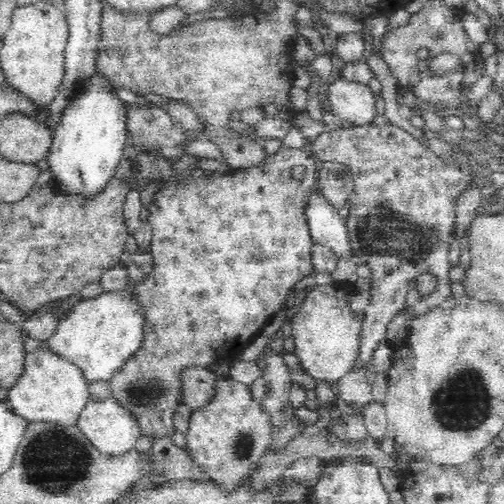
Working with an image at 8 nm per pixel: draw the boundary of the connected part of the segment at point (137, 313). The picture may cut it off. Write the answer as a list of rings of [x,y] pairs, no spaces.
[[[125,289],[104,290],[98,296],[76,303],[47,342],[56,351],[78,363],[88,381],[109,380],[140,350],[144,342],[146,318],[146,305],[134,292]]]

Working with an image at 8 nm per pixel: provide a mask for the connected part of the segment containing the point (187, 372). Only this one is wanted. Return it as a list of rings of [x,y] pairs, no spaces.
[[[198,365],[185,366],[180,374],[181,400],[192,409],[203,405],[213,389],[216,375]]]

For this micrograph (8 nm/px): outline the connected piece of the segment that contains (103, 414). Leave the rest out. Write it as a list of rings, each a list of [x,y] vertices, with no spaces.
[[[113,394],[106,396],[106,398],[100,398],[100,400],[90,397],[80,411],[77,424],[91,443],[97,446],[100,452],[107,454],[128,452],[132,446],[136,445],[143,432],[136,413],[126,407]]]

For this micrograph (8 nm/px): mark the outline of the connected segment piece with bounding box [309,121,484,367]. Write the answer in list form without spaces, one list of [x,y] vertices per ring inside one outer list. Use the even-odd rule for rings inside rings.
[[[388,121],[386,124],[352,125],[348,128],[337,128],[320,132],[310,141],[309,149],[320,160],[342,161],[348,165],[353,176],[354,188],[347,198],[350,205],[347,232],[349,244],[358,263],[367,264],[371,272],[371,304],[365,310],[363,322],[362,344],[356,367],[369,359],[372,349],[380,338],[386,335],[388,323],[406,306],[407,283],[423,272],[436,273],[437,285],[432,292],[415,302],[411,316],[425,313],[429,308],[444,302],[451,294],[452,281],[448,272],[452,268],[450,262],[450,246],[458,240],[455,229],[455,212],[458,198],[476,187],[476,178],[484,175],[484,163],[480,162],[482,154],[478,150],[468,150],[468,146],[452,144],[446,158],[436,154],[430,145],[424,144],[420,138],[410,134],[408,130]]]

